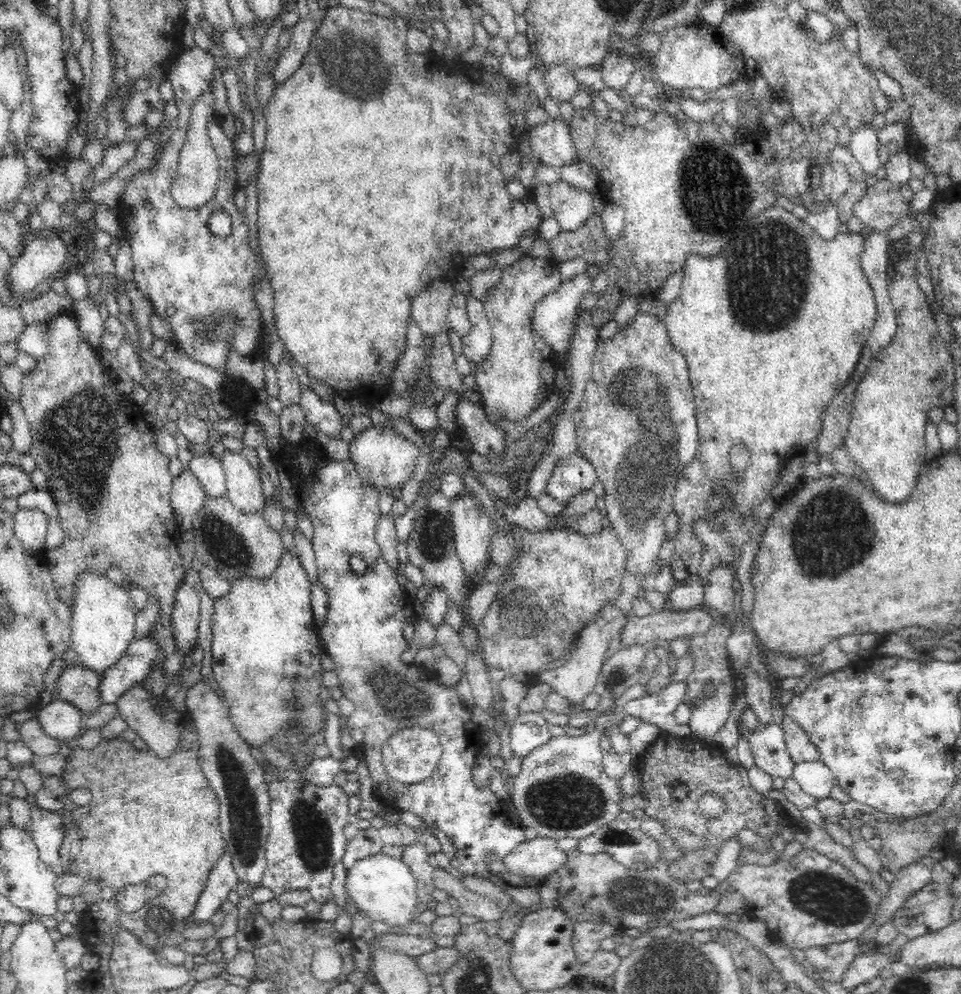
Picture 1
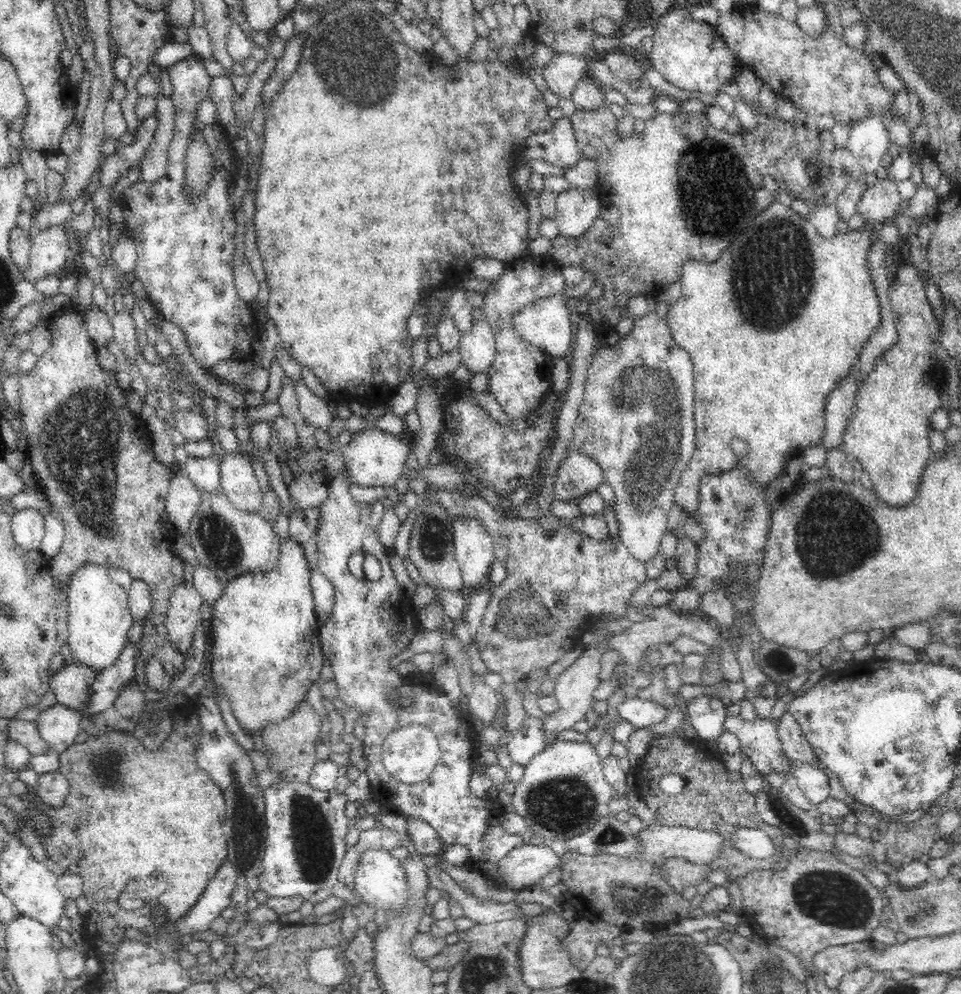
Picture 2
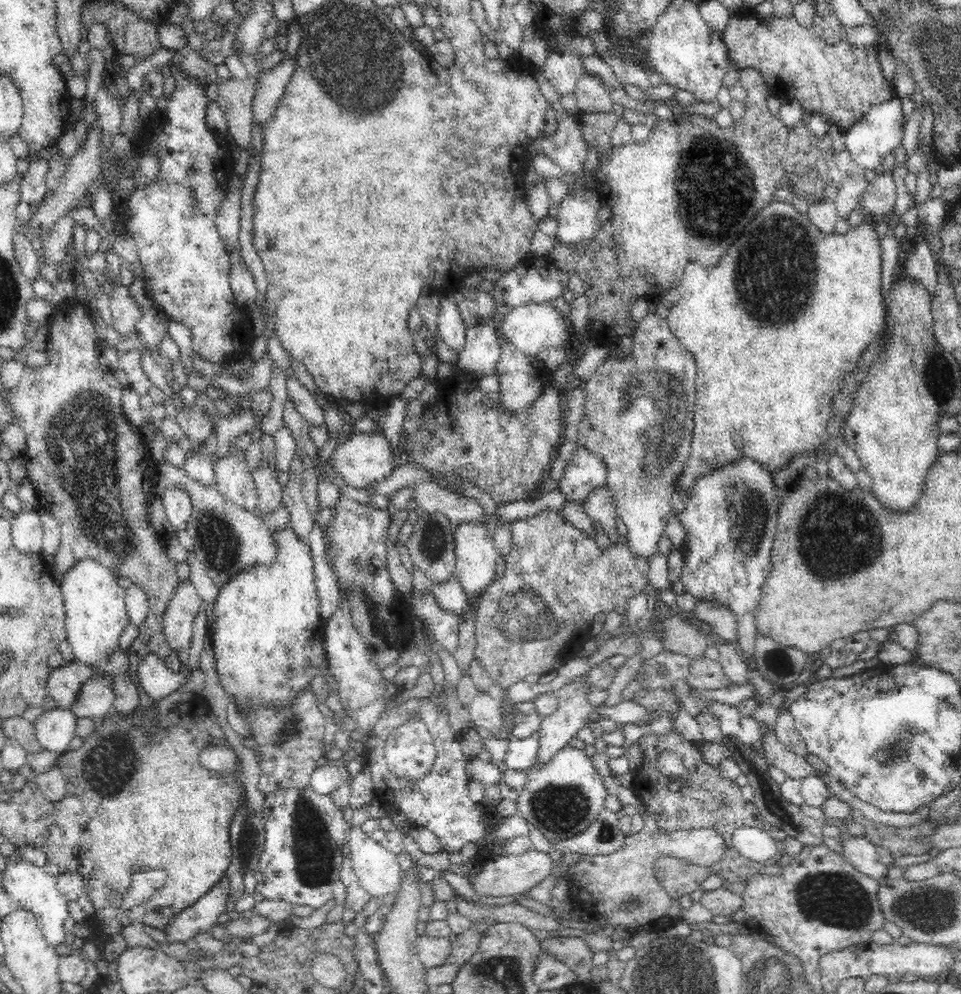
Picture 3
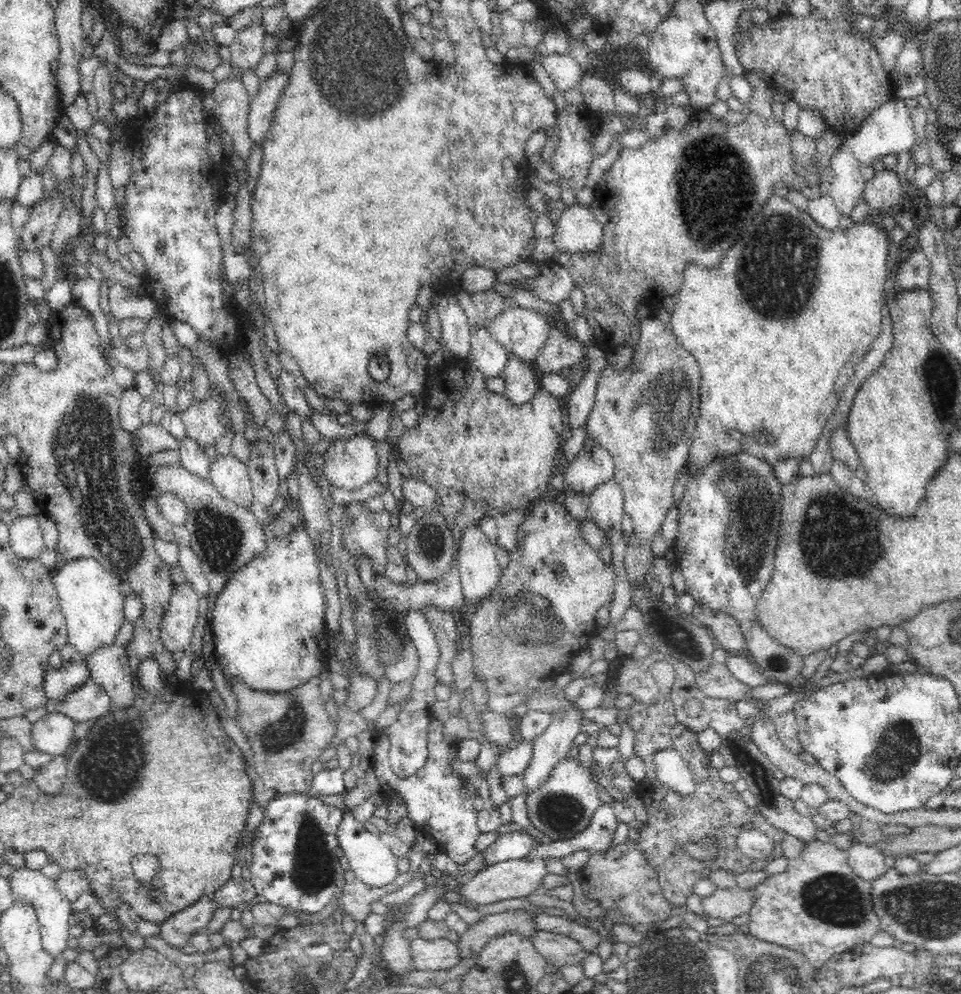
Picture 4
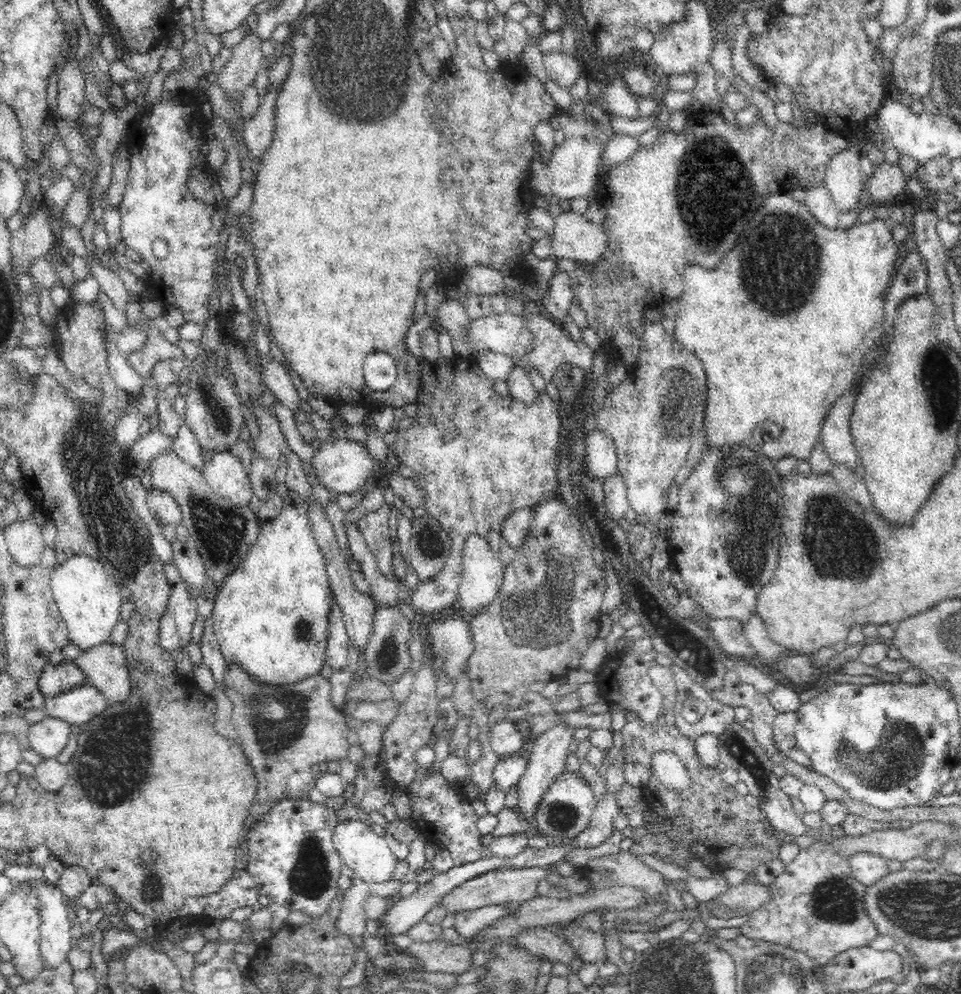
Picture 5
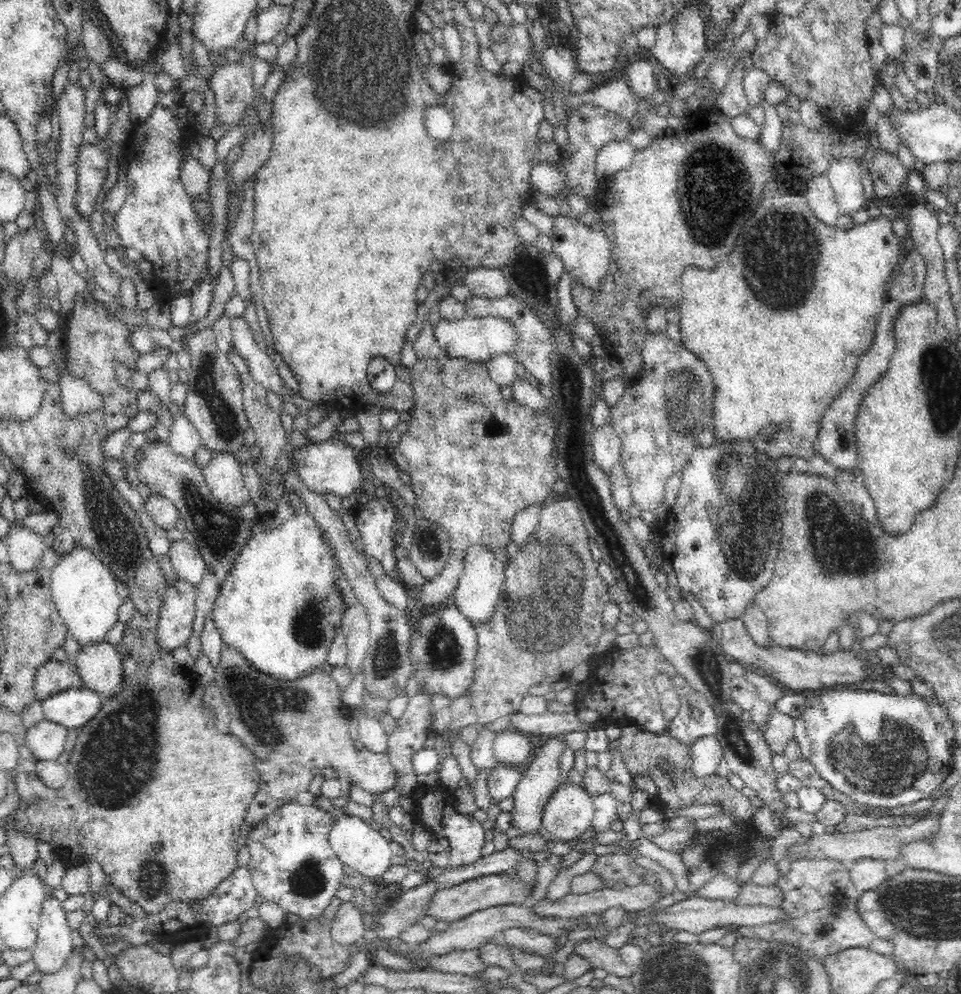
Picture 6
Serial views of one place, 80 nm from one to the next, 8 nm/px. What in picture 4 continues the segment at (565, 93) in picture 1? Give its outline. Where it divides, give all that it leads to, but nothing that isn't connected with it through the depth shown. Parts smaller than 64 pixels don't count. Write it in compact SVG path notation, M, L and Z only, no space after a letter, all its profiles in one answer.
M568 53L543 57L543 64L554 86L562 93L578 85L585 76L582 66Z

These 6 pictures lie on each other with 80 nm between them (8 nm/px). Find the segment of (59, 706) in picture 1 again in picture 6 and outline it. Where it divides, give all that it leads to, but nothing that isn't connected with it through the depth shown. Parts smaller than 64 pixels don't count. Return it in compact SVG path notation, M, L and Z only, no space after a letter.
M43 718L27 729L24 744L37 761L57 761L63 750L67 749L67 731L61 724Z

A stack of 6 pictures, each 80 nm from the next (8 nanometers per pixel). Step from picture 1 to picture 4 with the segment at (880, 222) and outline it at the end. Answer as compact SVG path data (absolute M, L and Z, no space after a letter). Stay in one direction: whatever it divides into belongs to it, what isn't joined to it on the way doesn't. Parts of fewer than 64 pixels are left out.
M896 169L880 170L869 181L865 181L864 202L874 214L897 210L902 194L902 182Z

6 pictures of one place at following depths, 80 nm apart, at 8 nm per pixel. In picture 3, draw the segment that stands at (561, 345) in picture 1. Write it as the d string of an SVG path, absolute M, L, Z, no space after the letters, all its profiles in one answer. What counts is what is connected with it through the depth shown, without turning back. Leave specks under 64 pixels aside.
M549 302L523 304L518 308L510 309L501 321L494 325L503 340L506 342L509 340L526 356L534 357L548 347L568 342L566 320Z

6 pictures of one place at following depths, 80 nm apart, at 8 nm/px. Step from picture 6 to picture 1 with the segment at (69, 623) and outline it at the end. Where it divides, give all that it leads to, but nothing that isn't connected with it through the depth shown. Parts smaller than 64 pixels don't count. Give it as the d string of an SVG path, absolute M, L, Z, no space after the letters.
M98 569L82 571L75 580L71 600L71 647L77 654L78 664L102 674L126 652L134 639L135 619L128 590L112 583Z

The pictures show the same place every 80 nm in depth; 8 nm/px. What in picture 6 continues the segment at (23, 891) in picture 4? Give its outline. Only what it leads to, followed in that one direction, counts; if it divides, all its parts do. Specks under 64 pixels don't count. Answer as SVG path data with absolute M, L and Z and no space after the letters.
M50 892L44 900L40 926L33 952L37 970L44 974L60 973L72 954L74 944L70 937L67 912Z

